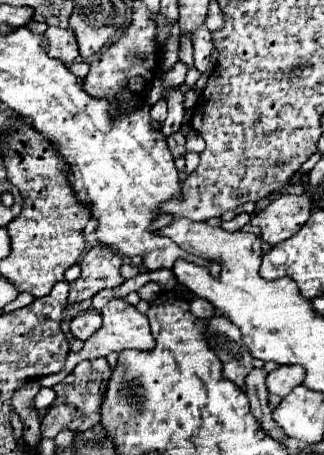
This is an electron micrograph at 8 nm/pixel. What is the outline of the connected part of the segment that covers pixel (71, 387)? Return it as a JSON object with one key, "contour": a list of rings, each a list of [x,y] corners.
{"contour":[[[105,359],[81,361],[61,383],[53,387],[57,393],[57,399],[51,405],[45,419],[41,421],[41,435],[53,439],[65,427],[71,431],[85,431],[85,429],[91,429],[95,423],[99,423],[101,399],[103,399],[109,377],[111,377],[111,367]]]}

